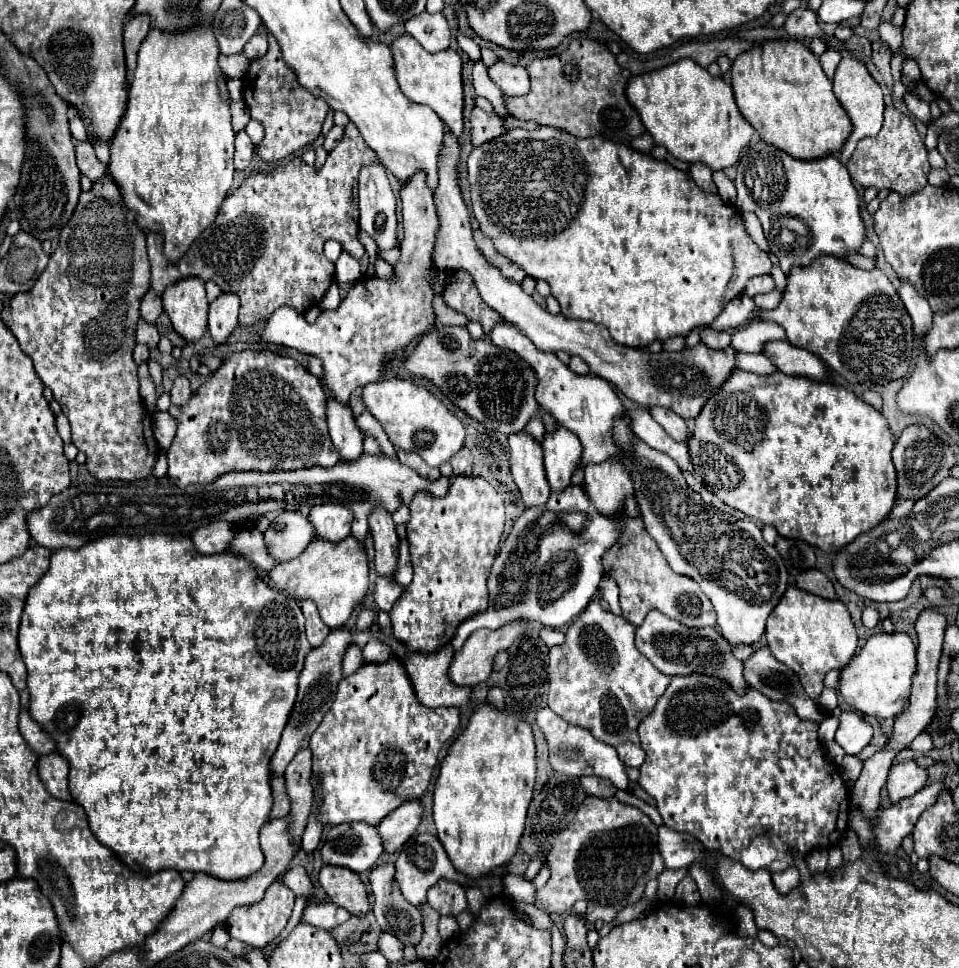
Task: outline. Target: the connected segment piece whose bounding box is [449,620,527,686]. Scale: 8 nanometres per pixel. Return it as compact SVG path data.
M527 620L509 622L497 630L481 628L475 630L465 642L465 646L455 652L449 676L459 686L475 686L487 682L493 672L493 660L499 652L507 650L511 642L525 634Z

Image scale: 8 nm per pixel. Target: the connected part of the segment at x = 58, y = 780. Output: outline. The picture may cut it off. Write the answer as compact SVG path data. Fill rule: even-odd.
M43 754L37 758L37 772L47 788L47 792L59 800L71 800L69 788L67 788L67 774L69 774L69 764L67 760L57 754Z

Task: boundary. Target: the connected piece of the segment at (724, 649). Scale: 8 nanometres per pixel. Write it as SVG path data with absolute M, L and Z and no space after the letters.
M651 610L647 614L647 618L643 620L643 624L637 626L635 646L663 674L669 674L669 676L693 674L693 672L715 674L715 676L731 682L731 686L735 686L735 690L739 690L739 694L747 688L747 682L743 680L741 660L737 660L731 654L729 642L723 636L719 636L719 630L717 628L699 628L699 630L687 628L687 626L683 626L683 624L667 618L665 614L661 614L657 610Z

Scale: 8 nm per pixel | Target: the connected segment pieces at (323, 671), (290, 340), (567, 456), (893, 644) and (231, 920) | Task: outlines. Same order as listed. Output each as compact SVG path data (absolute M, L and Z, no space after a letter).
M337 628L337 630L331 630L327 640L323 642L323 646L313 648L305 656L305 664L303 664L303 670L301 670L299 682L297 682L297 686L299 686L297 700L295 700L295 706L289 714L289 720L287 720L287 726L283 730L277 752L271 758L271 768L269 768L271 774L283 774L287 764L295 758L295 754L309 746L309 738L311 738L313 730L319 726L319 722L323 720L323 716L331 708L331 702L335 700L337 684L341 678L341 658L343 658L343 654L351 642L353 642L351 634L343 628Z
M423 170L415 172L411 180L401 184L401 204L405 238L399 244L401 258L393 266L397 282L361 278L347 292L339 310L321 312L315 324L309 324L305 316L291 308L279 308L267 320L261 334L263 342L275 342L319 358L323 362L323 384L341 404L349 404L349 394L355 388L363 388L367 382L377 382L377 378L383 376L383 360L399 354L411 338L431 328L435 318L431 308L433 288L429 284L429 270L433 268L431 250L435 244L437 214Z
M557 426L543 436L541 448L551 490L563 490L563 486L571 482L571 474L581 458L579 438L575 438L575 434L571 434L567 428Z
M905 632L873 634L863 650L841 670L839 690L849 706L863 714L879 718L895 718L909 704L913 676L917 674L917 648Z
M275 880L261 902L255 902L251 906L237 906L233 908L233 912L227 918L227 932L231 938L247 942L259 950L263 950L271 940L275 940L279 936L279 932L285 928L289 916L293 910L293 894L291 890L287 890L279 880Z

